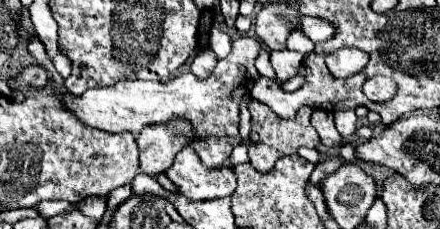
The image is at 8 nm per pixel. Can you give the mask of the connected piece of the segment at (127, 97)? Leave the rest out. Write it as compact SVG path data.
M253 36L233 40L227 58L219 60L211 76L197 78L185 72L167 82L129 80L111 88L93 88L81 96L65 94L65 106L85 124L105 132L133 132L139 134L151 124L167 124L171 120L187 120L191 124L191 138L187 146L197 152L207 168L223 168L233 152L233 144L221 144L221 138L239 136L239 106L243 98L251 98L251 88L259 80L255 60L263 44Z

